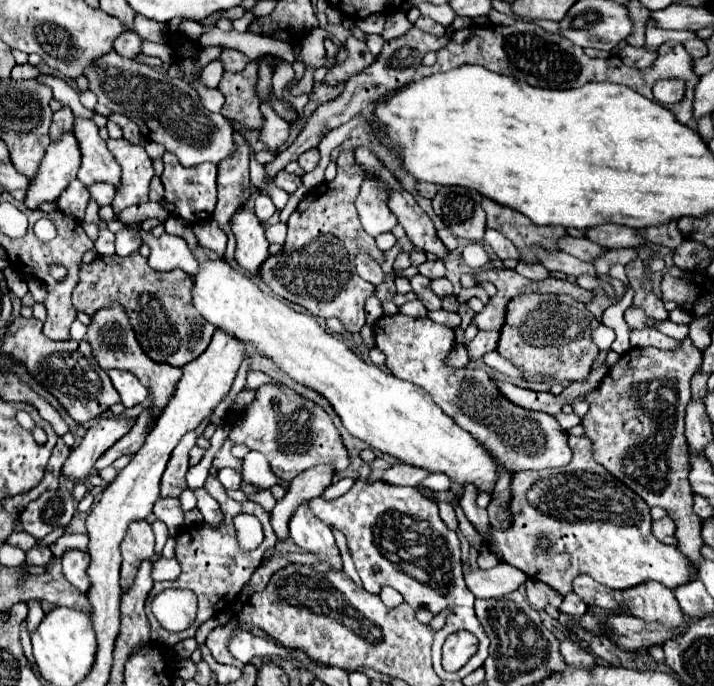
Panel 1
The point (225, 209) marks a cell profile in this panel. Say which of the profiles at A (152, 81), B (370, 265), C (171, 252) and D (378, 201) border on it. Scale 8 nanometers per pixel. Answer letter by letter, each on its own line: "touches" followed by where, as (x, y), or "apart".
A: touches (233, 148)
B: apart
C: apart
D: apart

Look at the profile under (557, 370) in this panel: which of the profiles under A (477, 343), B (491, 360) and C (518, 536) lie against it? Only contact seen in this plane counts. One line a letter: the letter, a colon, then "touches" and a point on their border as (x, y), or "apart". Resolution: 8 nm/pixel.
A: touches (497, 340)
B: touches (512, 364)
C: apart

